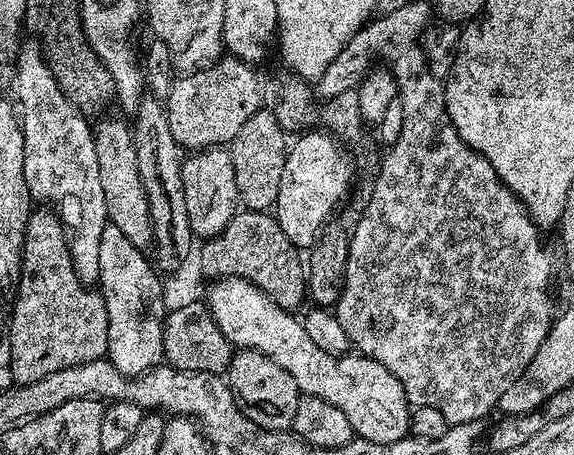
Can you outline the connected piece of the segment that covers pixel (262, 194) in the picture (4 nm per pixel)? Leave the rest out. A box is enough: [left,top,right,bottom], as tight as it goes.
[228,107,287,211]

